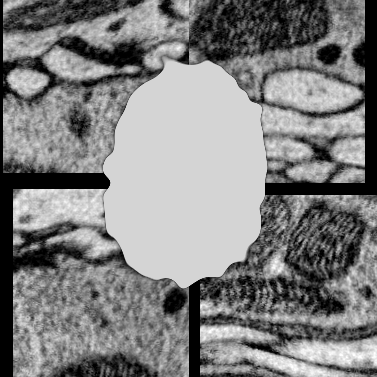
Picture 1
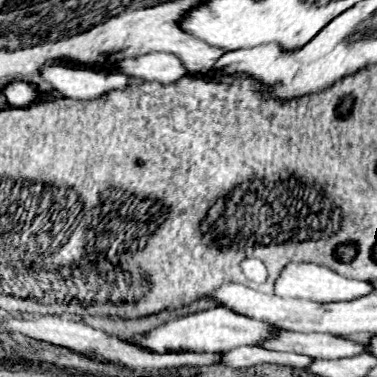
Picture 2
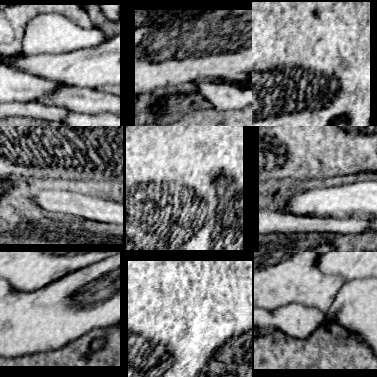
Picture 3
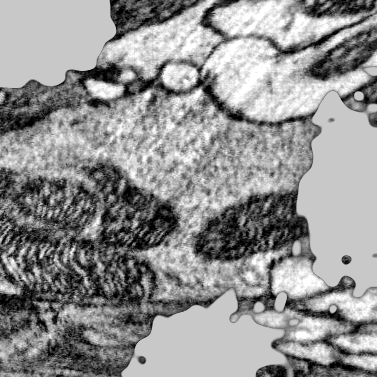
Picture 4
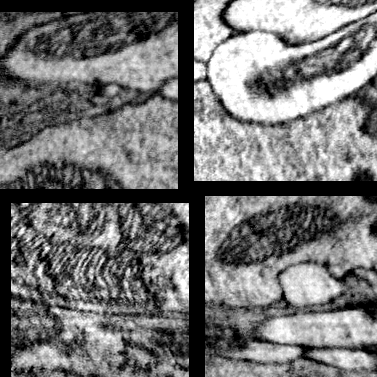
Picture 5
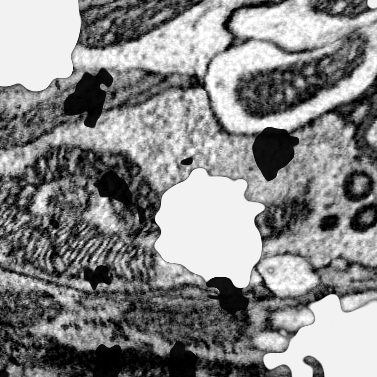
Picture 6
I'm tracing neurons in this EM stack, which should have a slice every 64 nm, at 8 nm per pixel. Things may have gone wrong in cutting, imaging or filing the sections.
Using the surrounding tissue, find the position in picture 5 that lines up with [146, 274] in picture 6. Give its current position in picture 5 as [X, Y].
[156, 288]

